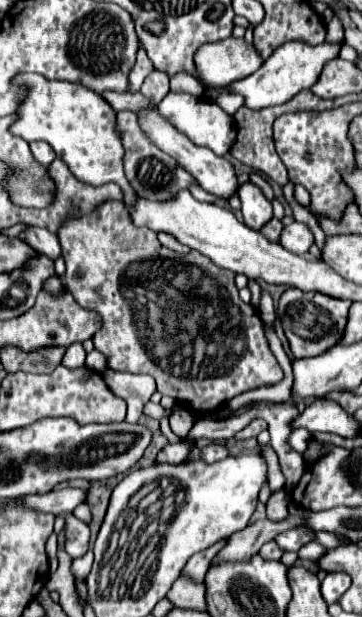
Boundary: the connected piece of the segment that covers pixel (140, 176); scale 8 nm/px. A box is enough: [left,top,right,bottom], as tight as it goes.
[116,110,198,202]

